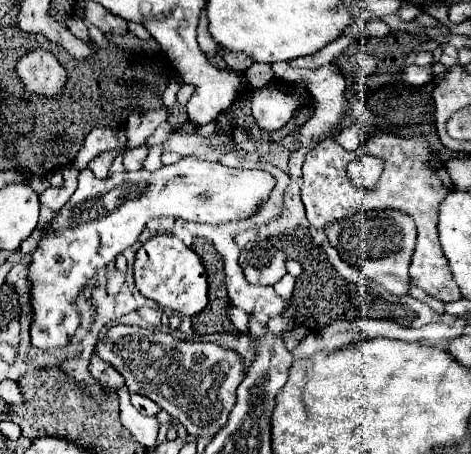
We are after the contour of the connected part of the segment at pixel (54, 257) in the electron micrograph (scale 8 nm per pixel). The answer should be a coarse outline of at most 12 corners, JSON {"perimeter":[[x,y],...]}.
{"perimeter":[[184,157],[86,167],[32,253],[32,345],[66,347],[74,297],[150,219],[254,217],[276,177]]}

